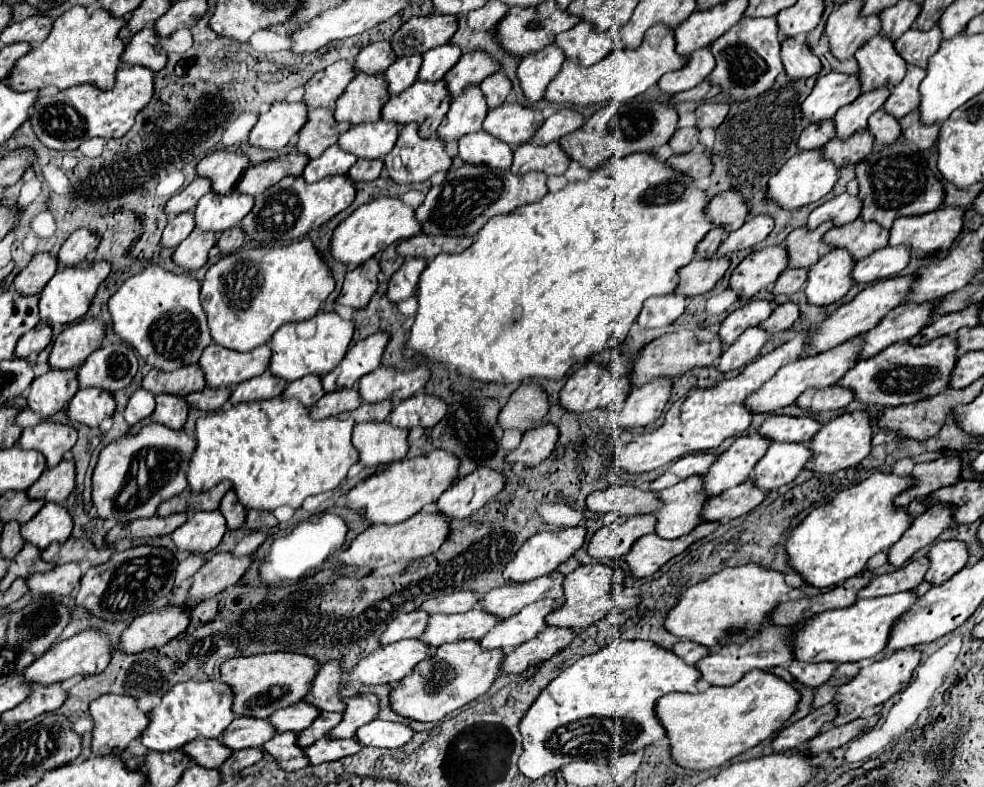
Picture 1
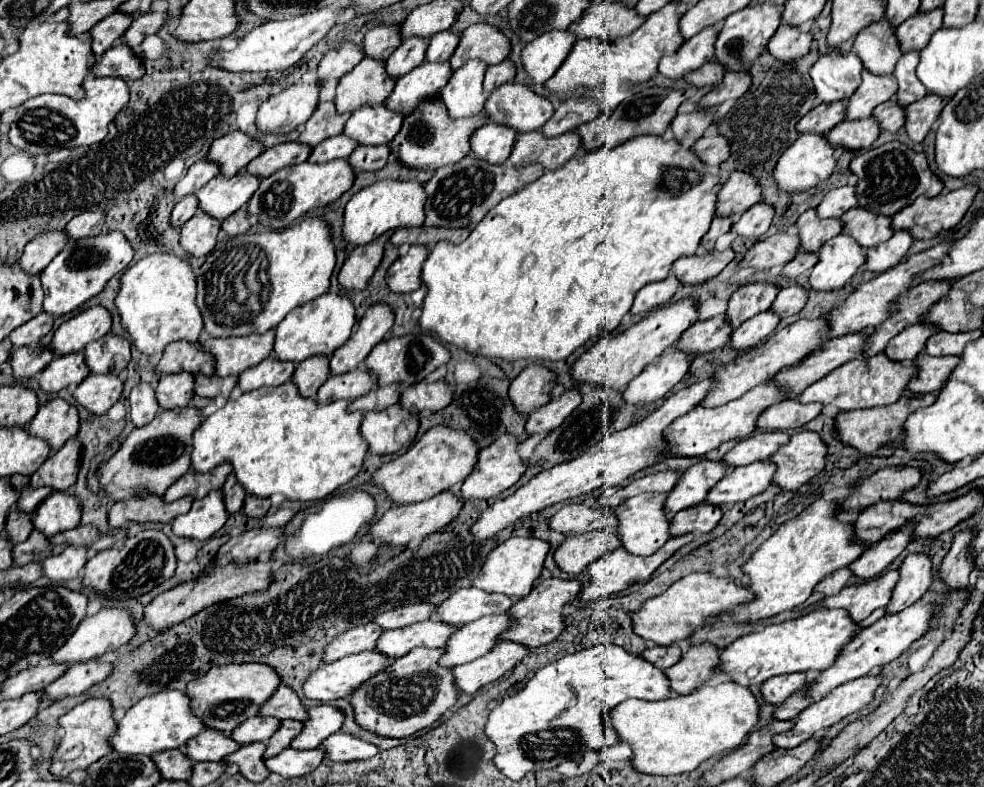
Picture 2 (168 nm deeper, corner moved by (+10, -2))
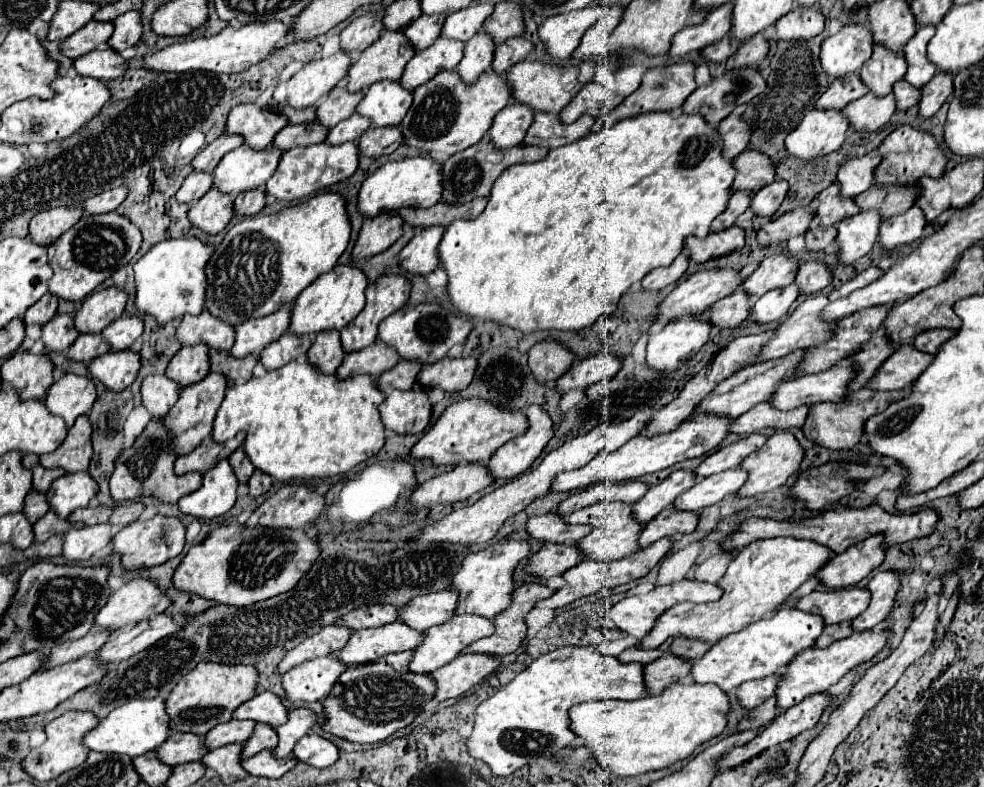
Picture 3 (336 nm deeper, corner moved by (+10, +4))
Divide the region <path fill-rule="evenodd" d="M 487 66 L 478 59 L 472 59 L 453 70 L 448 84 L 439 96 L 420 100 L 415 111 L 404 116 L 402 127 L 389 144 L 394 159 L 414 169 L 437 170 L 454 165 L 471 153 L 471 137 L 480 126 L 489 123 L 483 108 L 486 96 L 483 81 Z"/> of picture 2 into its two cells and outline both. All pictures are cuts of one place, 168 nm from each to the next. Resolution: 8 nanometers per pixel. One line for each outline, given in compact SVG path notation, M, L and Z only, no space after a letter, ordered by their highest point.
M472 59L453 70L448 84L440 91L439 98L445 103L450 117L475 116L483 110L486 96L483 81L487 66L478 59Z
M439 96L420 100L415 111L404 116L402 127L389 144L394 159L414 169L437 170L440 167L454 165L471 153L471 137L480 126L489 123L484 110L475 116L453 118L441 102Z

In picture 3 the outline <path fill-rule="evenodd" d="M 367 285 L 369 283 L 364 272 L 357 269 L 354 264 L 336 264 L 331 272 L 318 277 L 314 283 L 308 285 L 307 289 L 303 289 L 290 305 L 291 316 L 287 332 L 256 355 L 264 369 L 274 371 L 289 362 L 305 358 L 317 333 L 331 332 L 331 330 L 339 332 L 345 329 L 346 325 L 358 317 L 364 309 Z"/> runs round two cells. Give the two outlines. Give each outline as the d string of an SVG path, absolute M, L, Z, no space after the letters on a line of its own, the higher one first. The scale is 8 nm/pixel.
M336 264L331 272L318 277L307 289L303 289L290 305L291 316L287 332L291 336L297 336L298 339L304 339L331 330L342 331L364 309L367 285L369 283L364 272L357 269L354 264Z
M285 332L280 339L270 343L256 356L266 371L274 371L289 362L305 358L313 340L313 336L298 339L297 336L291 336L289 332Z

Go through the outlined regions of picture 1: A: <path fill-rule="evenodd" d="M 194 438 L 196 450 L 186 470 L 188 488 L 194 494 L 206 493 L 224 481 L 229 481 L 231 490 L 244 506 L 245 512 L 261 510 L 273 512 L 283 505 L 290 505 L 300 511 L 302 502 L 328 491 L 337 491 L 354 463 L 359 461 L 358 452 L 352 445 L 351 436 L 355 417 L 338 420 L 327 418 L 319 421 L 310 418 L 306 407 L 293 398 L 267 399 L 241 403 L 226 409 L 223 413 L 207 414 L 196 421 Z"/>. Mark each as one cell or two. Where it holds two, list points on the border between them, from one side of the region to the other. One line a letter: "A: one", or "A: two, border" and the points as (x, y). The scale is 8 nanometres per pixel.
A: one

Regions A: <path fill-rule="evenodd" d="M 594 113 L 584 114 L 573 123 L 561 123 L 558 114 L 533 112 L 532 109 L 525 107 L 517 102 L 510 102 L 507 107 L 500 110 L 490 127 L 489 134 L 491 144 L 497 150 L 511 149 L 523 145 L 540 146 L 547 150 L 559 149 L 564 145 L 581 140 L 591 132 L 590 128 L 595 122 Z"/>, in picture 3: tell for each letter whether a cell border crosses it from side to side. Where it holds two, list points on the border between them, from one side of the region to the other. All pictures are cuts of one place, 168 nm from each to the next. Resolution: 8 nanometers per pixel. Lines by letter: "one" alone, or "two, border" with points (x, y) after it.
A: two, border (536, 113), (527, 127), (522, 139), (523, 143)

